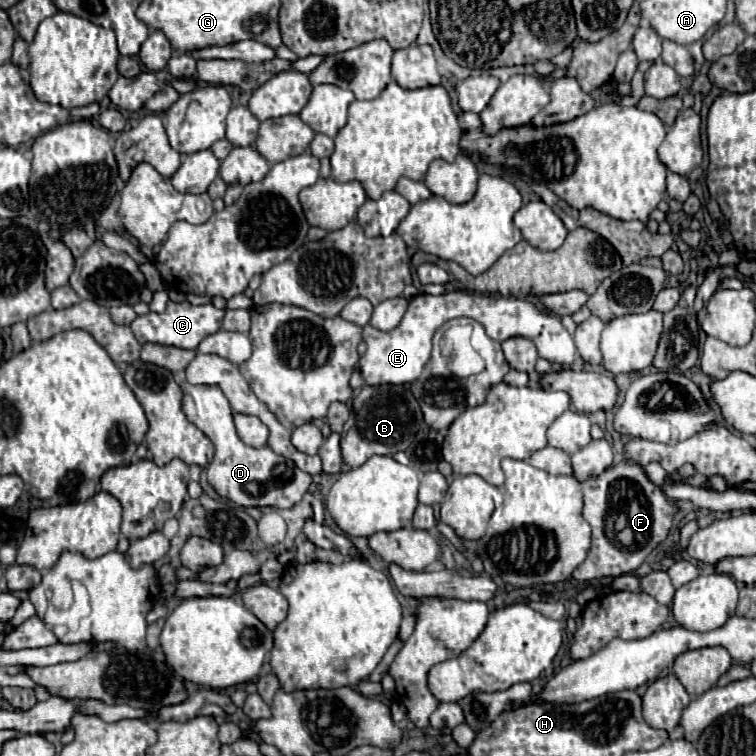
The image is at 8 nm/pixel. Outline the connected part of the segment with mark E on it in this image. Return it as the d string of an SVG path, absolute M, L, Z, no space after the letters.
M453 290L453 292L445 292L441 296L429 296L429 294L417 294L411 302L409 308L401 320L401 324L395 330L389 332L381 332L375 330L373 326L365 326L363 330L363 342L367 344L365 354L359 360L361 366L361 374L365 384L369 386L377 386L377 384L407 384L407 382L415 382L429 356L433 350L433 334L447 322L459 316L469 316L473 320L477 320L479 324L483 324L487 336L491 336L497 342L521 336L521 338L529 338L537 350L539 356L559 364L559 366L571 366L577 354L573 336L565 330L565 326L561 324L561 318L547 312L547 310L539 310L535 304L515 298L515 296L491 296L491 294L479 294L479 292L465 292L465 290Z

